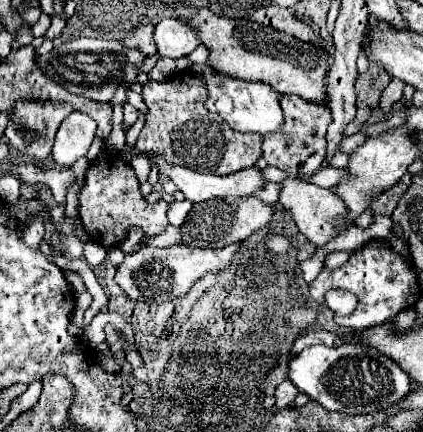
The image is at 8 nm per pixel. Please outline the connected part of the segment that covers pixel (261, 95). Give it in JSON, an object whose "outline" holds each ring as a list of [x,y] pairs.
{"outline":[[[207,64],[197,66],[193,70],[203,80],[205,88],[207,88],[205,108],[209,112],[219,114],[233,130],[237,130],[237,132],[267,134],[267,132],[275,132],[275,130],[279,130],[283,126],[283,112],[281,112],[281,106],[279,106],[281,94],[275,92],[267,82],[229,78],[225,74],[217,74]]]}

